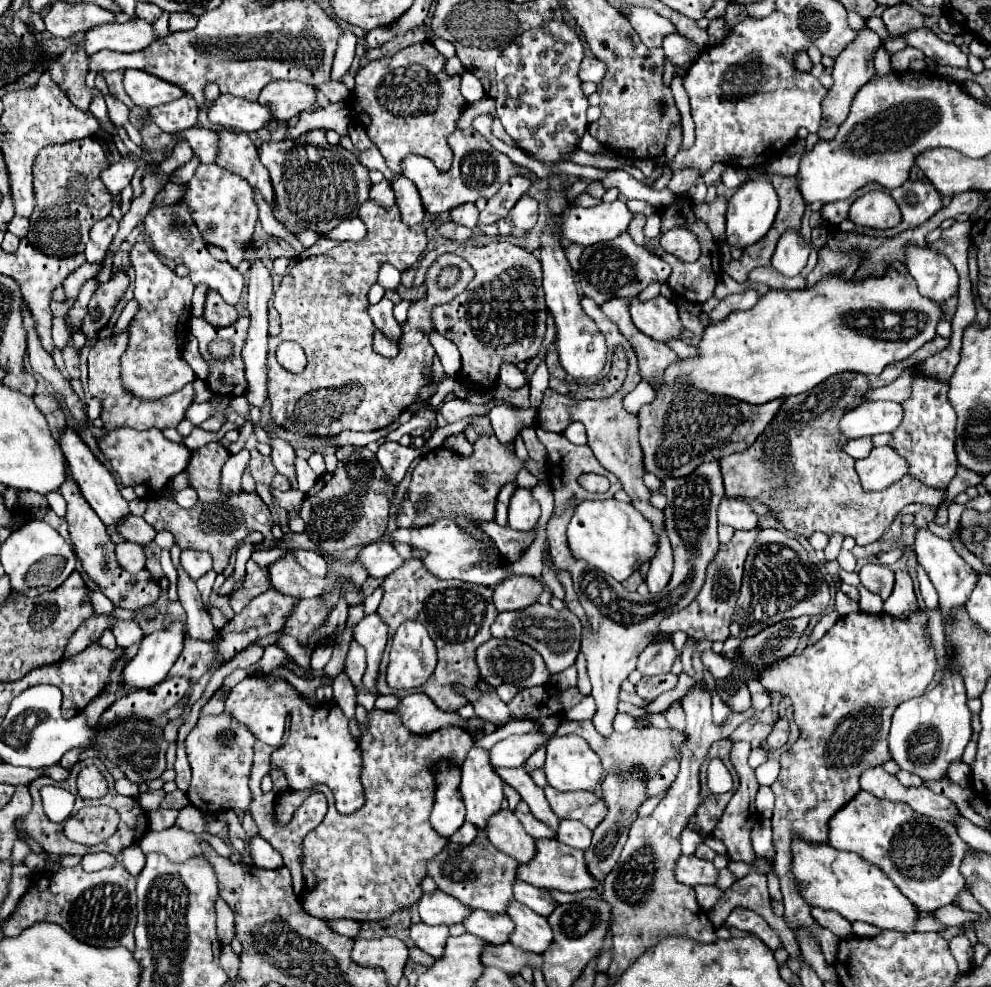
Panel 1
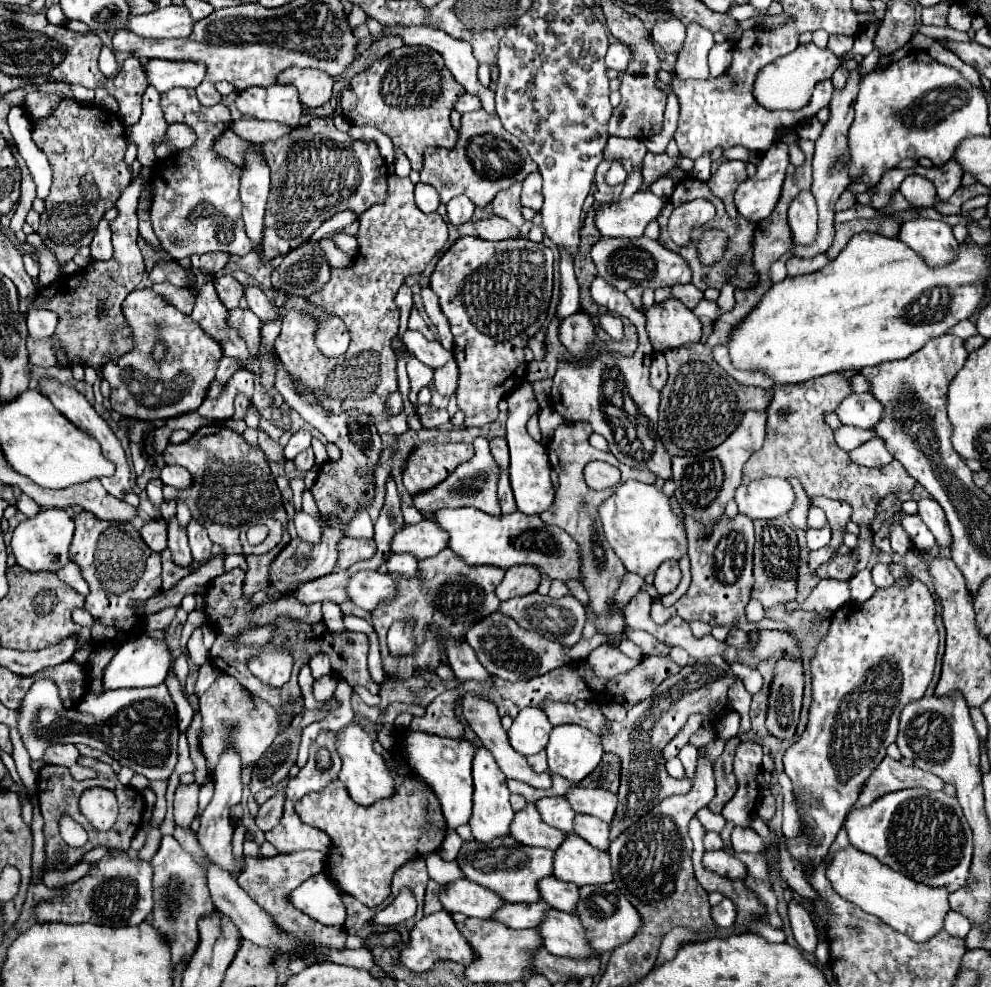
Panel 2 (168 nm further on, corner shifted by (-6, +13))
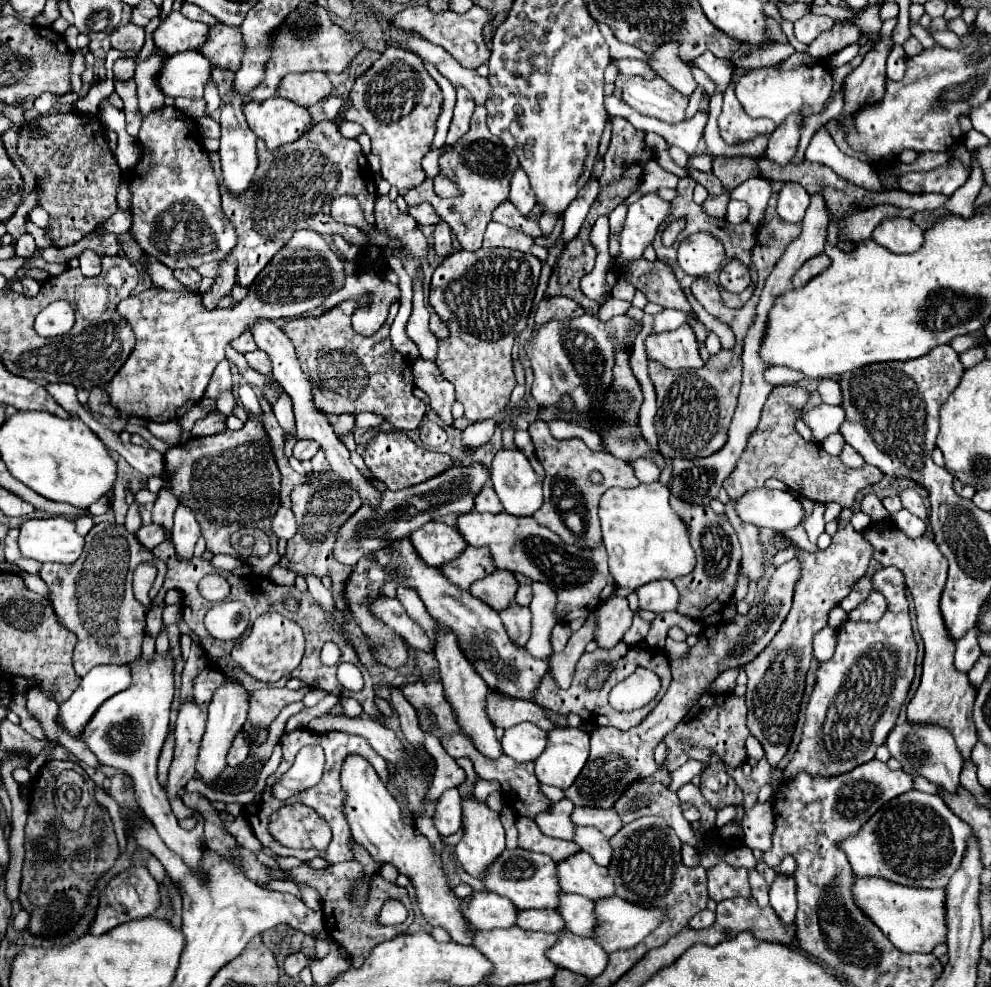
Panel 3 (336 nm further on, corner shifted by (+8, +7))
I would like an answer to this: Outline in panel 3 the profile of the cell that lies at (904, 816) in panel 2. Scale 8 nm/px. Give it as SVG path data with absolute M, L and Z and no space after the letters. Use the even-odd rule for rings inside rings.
M908 791L904 795L898 795L888 805L884 805L868 823L864 823L862 831L858 831L854 837L848 837L840 843L840 847L846 851L848 861L852 865L852 871L858 877L882 877L900 885L912 885L912 887L946 887L952 873L960 867L968 839L972 835L972 829L968 823L958 819L942 801L940 795L930 795L922 791Z

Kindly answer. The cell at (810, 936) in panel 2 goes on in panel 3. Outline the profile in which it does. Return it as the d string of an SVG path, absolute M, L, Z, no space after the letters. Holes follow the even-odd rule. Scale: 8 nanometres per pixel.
M776 875L770 887L770 905L784 923L794 921L796 913L796 879L792 875Z

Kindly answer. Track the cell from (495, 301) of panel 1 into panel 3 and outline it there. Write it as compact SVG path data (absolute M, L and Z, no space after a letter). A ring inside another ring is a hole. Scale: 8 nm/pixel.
M480 249L480 251L454 251L446 257L434 271L430 287L430 305L438 317L448 325L450 337L438 343L436 365L440 367L444 379L448 379L456 389L456 399L464 405L464 417L470 421L484 421L500 413L516 387L516 377L512 371L512 345L518 333L526 327L526 319L532 307L540 277L540 261L532 255L514 249Z

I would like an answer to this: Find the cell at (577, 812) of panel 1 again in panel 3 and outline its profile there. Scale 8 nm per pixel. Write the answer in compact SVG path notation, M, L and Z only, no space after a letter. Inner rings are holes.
M576 807L572 813L572 823L574 825L590 825L602 831L608 837L614 837L622 829L622 821L614 809L594 809L594 807Z

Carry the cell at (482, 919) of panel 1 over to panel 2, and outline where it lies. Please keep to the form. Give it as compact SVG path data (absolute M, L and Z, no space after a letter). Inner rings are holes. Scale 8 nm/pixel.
M544 901L536 903L504 903L496 913L494 921L500 921L502 925L510 929L528 929L528 927L538 927L538 921L542 921L542 913L546 913L550 905Z

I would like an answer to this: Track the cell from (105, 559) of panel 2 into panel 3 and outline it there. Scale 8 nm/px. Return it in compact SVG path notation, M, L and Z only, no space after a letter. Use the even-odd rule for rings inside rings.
M98 523L86 535L84 555L72 567L60 563L46 563L40 567L40 579L48 585L48 601L58 621L78 639L72 657L78 677L84 677L96 665L126 665L140 657L146 607L134 599L132 575L142 561L154 561L158 567L158 577L150 589L150 599L154 599L164 583L166 563L140 545L136 535L128 533L124 525Z

